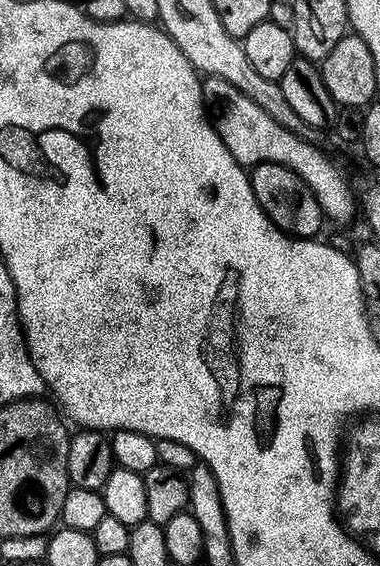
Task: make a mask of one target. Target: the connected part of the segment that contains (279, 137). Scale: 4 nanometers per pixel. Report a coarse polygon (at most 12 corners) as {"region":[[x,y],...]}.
{"region":[[227,81],[203,98],[242,165],[278,163],[309,186],[320,214],[353,215],[345,171]]}

